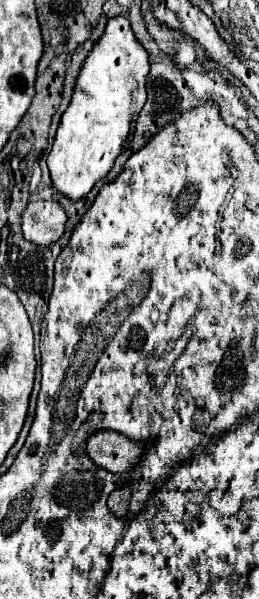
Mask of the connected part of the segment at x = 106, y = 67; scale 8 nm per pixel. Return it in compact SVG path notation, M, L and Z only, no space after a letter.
M125 17L109 19L103 35L83 61L71 103L61 115L53 147L47 157L53 187L67 199L83 199L95 183L111 171L115 159L125 151L133 123L147 99L147 73L149 55L137 43L129 21Z

